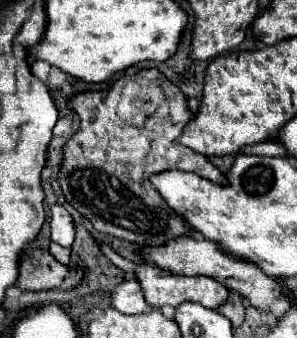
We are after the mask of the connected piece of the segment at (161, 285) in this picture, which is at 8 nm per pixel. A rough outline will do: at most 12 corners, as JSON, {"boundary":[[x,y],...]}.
{"boundary":[[101,244],[115,266],[135,272],[147,304],[199,302],[217,310],[229,290],[209,276],[137,266]]}

